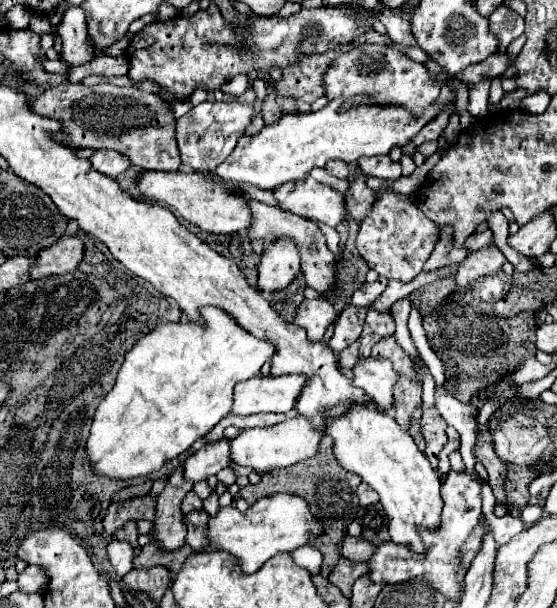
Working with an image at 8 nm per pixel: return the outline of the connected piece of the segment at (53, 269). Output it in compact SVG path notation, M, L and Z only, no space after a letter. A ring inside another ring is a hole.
M62 236L52 248L40 252L32 278L44 278L50 274L64 274L78 268L84 258L84 242L78 236Z

